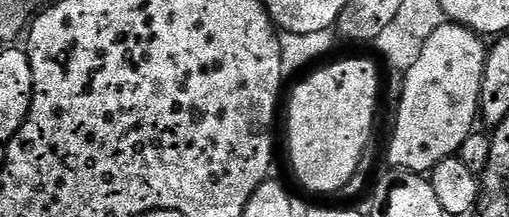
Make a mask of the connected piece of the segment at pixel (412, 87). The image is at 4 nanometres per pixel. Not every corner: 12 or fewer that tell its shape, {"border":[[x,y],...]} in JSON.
{"border":[[445,21],[403,75],[389,167],[427,175],[478,122],[488,50]]}

